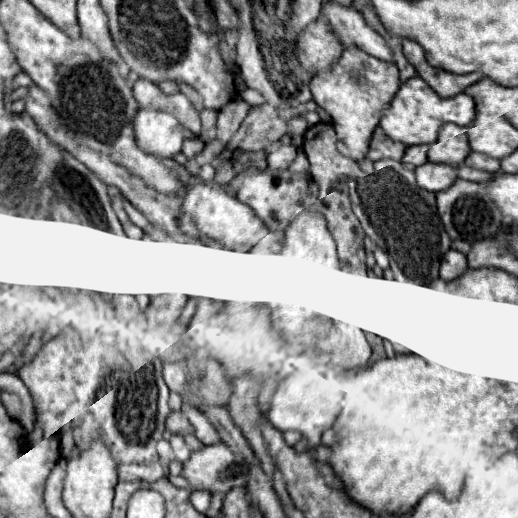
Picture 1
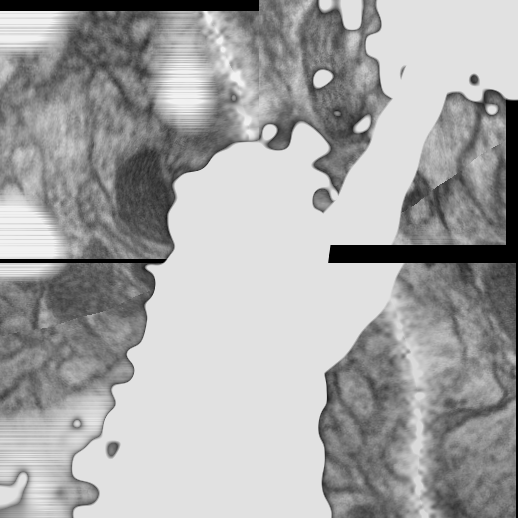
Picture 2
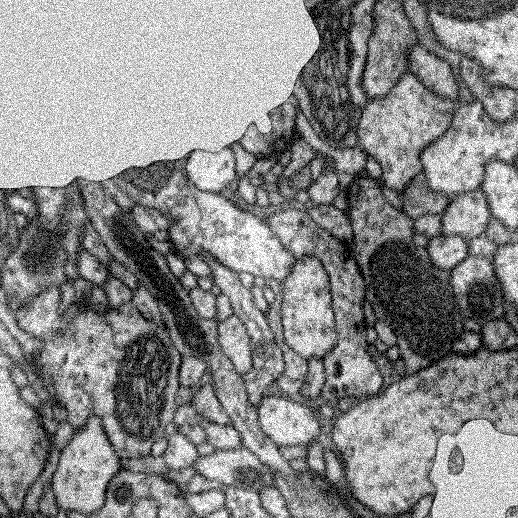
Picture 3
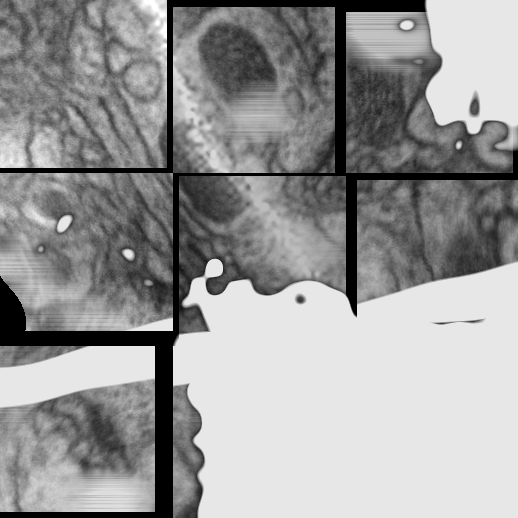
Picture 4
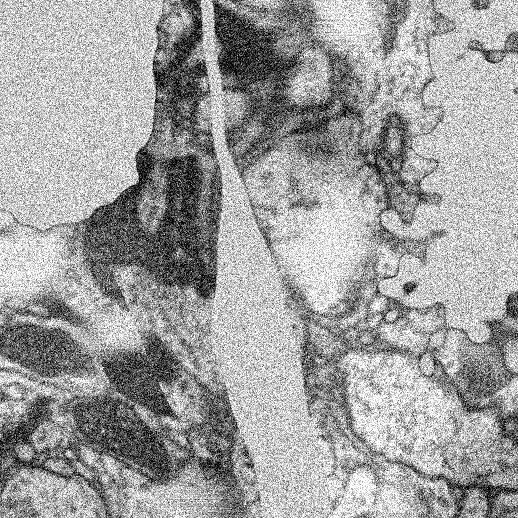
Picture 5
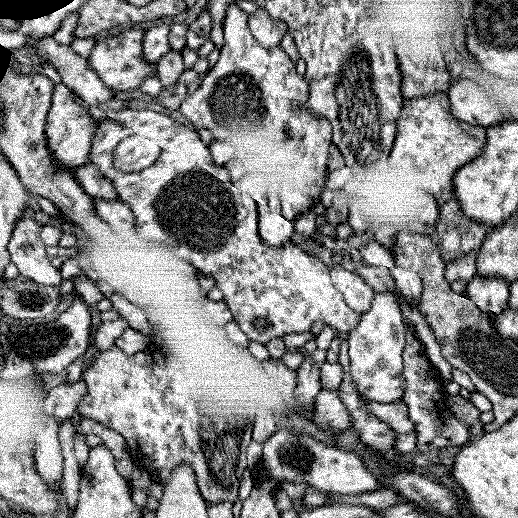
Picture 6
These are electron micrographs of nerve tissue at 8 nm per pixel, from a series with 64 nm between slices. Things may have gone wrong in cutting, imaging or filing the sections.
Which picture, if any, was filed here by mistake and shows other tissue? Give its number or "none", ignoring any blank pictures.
5

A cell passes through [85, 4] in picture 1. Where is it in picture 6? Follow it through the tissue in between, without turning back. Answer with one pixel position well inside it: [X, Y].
[171, 69]

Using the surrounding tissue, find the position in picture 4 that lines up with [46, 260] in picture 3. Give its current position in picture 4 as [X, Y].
[128, 267]

